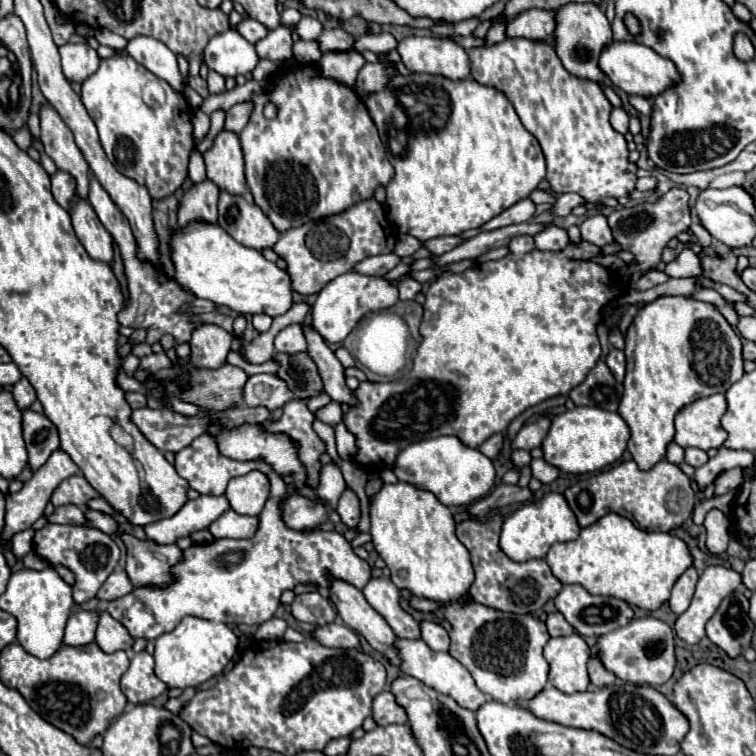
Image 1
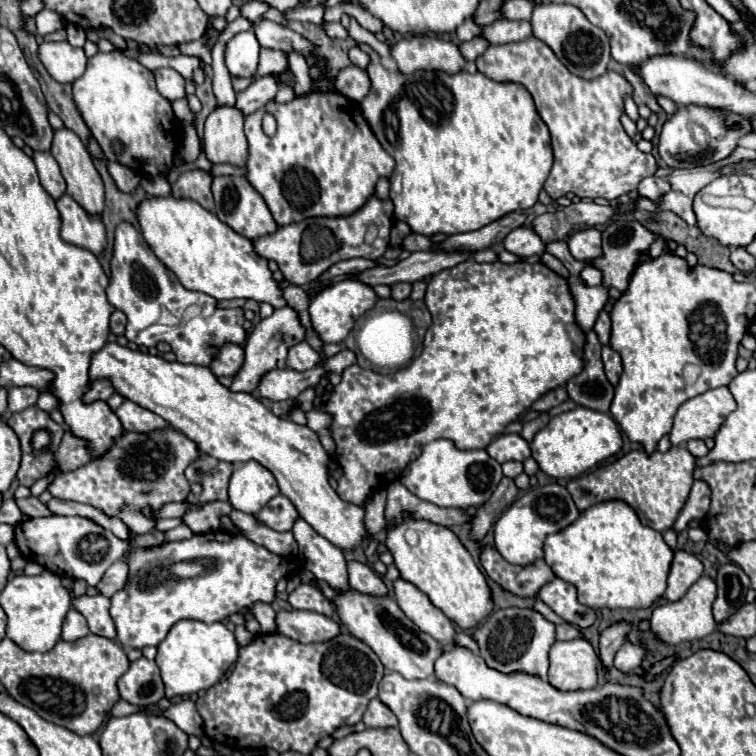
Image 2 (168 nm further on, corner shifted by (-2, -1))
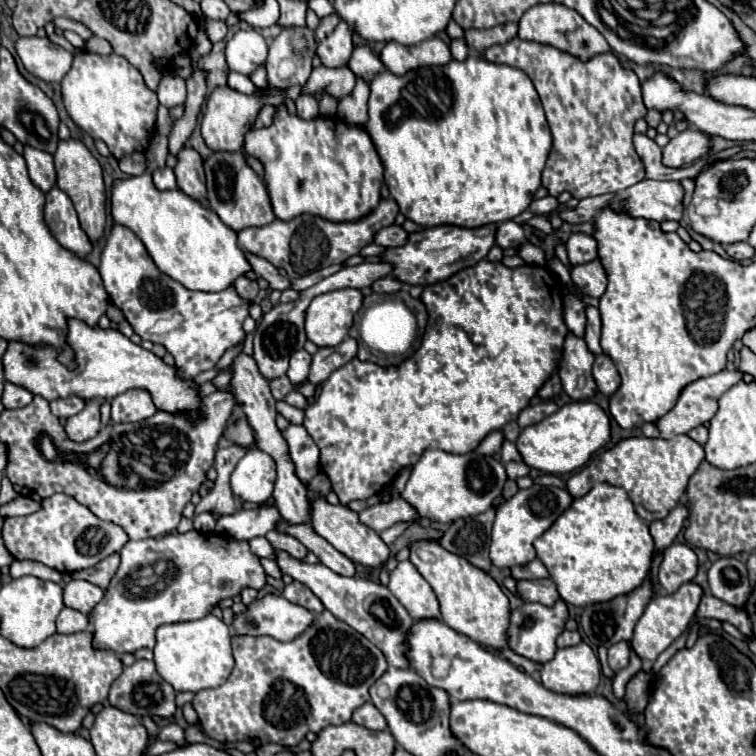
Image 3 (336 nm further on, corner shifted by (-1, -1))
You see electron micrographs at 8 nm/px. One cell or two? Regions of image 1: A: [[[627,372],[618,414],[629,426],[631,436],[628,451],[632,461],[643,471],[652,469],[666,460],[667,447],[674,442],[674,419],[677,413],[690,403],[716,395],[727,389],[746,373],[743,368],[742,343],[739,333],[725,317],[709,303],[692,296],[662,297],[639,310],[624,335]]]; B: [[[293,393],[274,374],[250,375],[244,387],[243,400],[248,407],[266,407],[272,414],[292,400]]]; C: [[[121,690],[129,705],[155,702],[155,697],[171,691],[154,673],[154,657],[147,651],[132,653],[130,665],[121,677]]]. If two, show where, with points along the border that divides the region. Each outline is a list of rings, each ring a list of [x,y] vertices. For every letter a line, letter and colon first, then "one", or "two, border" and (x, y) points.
A: one
B: one
C: one

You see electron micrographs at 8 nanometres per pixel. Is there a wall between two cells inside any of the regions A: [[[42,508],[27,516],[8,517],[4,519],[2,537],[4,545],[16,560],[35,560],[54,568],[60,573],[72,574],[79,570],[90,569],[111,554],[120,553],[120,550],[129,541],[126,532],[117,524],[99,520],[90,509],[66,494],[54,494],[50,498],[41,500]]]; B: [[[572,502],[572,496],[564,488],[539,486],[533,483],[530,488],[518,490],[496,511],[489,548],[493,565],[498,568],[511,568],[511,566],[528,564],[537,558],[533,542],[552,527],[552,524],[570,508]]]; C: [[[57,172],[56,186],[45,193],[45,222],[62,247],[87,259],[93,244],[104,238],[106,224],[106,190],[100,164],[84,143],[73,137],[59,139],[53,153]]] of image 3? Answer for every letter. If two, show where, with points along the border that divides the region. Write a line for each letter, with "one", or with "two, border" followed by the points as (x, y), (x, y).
A: one
B: one
C: two, border (56, 185), (69, 198), (76, 212), (79, 225), (93, 243)

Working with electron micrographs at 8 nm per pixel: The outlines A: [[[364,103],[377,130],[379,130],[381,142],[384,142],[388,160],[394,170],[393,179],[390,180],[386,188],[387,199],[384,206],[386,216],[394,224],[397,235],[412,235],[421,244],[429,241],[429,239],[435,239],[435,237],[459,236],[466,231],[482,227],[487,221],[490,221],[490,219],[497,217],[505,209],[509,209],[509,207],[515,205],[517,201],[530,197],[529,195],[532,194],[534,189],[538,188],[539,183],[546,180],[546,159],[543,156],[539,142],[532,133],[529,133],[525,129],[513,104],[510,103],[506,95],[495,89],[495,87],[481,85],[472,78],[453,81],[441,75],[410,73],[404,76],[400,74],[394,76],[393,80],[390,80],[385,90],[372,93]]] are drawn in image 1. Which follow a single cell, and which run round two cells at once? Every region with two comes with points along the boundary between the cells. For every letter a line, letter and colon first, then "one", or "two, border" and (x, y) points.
A: one

